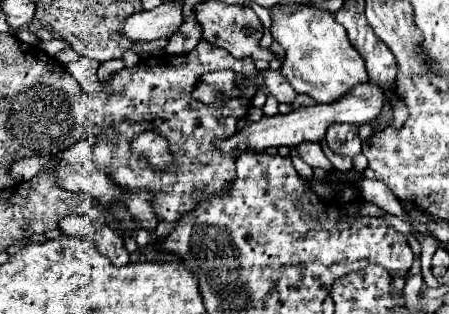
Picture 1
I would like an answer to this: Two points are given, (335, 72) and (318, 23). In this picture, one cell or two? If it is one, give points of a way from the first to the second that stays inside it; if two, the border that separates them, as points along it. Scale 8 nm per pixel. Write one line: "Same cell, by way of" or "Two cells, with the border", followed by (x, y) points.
Same cell, by way of (327, 48)

